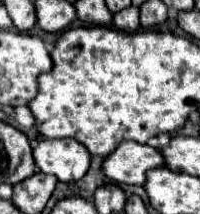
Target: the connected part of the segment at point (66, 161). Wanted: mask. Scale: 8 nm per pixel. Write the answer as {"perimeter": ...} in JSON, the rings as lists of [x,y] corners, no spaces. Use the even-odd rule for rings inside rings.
{"perimeter":[[[43,138],[33,150],[37,168],[45,174],[53,174],[61,182],[81,180],[89,170],[91,154],[77,140],[47,140]]]}

